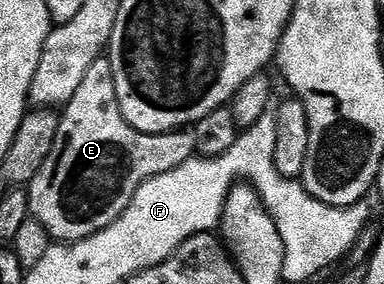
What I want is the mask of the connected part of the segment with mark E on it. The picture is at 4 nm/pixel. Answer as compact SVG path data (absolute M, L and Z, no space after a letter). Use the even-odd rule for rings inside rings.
M106 55L96 58L84 73L80 87L65 104L60 116L62 122L52 155L44 159L44 167L40 167L36 179L28 186L31 218L40 222L50 238L58 243L73 243L95 237L129 207L136 191L140 191L145 181L180 167L180 163L188 163L188 159L196 153L193 132L141 133L130 126L120 111L116 79L112 75L110 58Z

